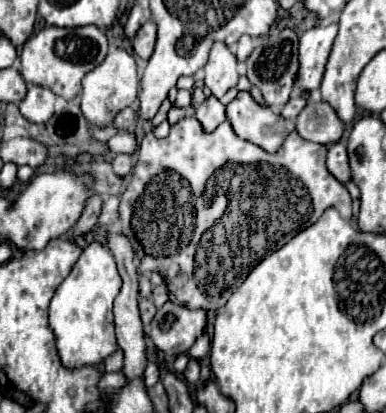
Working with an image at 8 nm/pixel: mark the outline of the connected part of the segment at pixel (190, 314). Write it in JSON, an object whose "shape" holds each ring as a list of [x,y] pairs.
{"shape":[[[164,303],[150,323],[150,339],[164,355],[186,353],[208,325],[204,309]]]}

